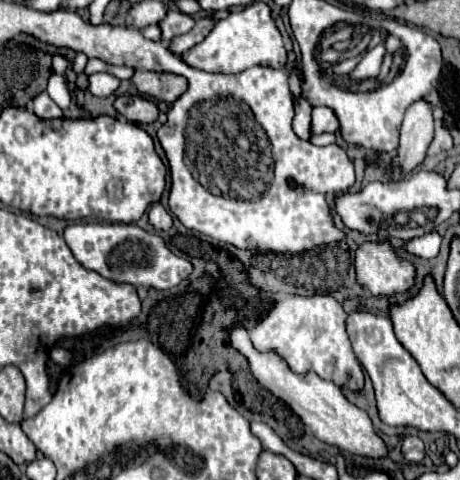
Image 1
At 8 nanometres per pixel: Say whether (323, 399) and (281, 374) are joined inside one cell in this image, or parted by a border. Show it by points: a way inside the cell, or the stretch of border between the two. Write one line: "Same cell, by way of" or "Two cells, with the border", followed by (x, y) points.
Same cell, by way of (297, 389)

